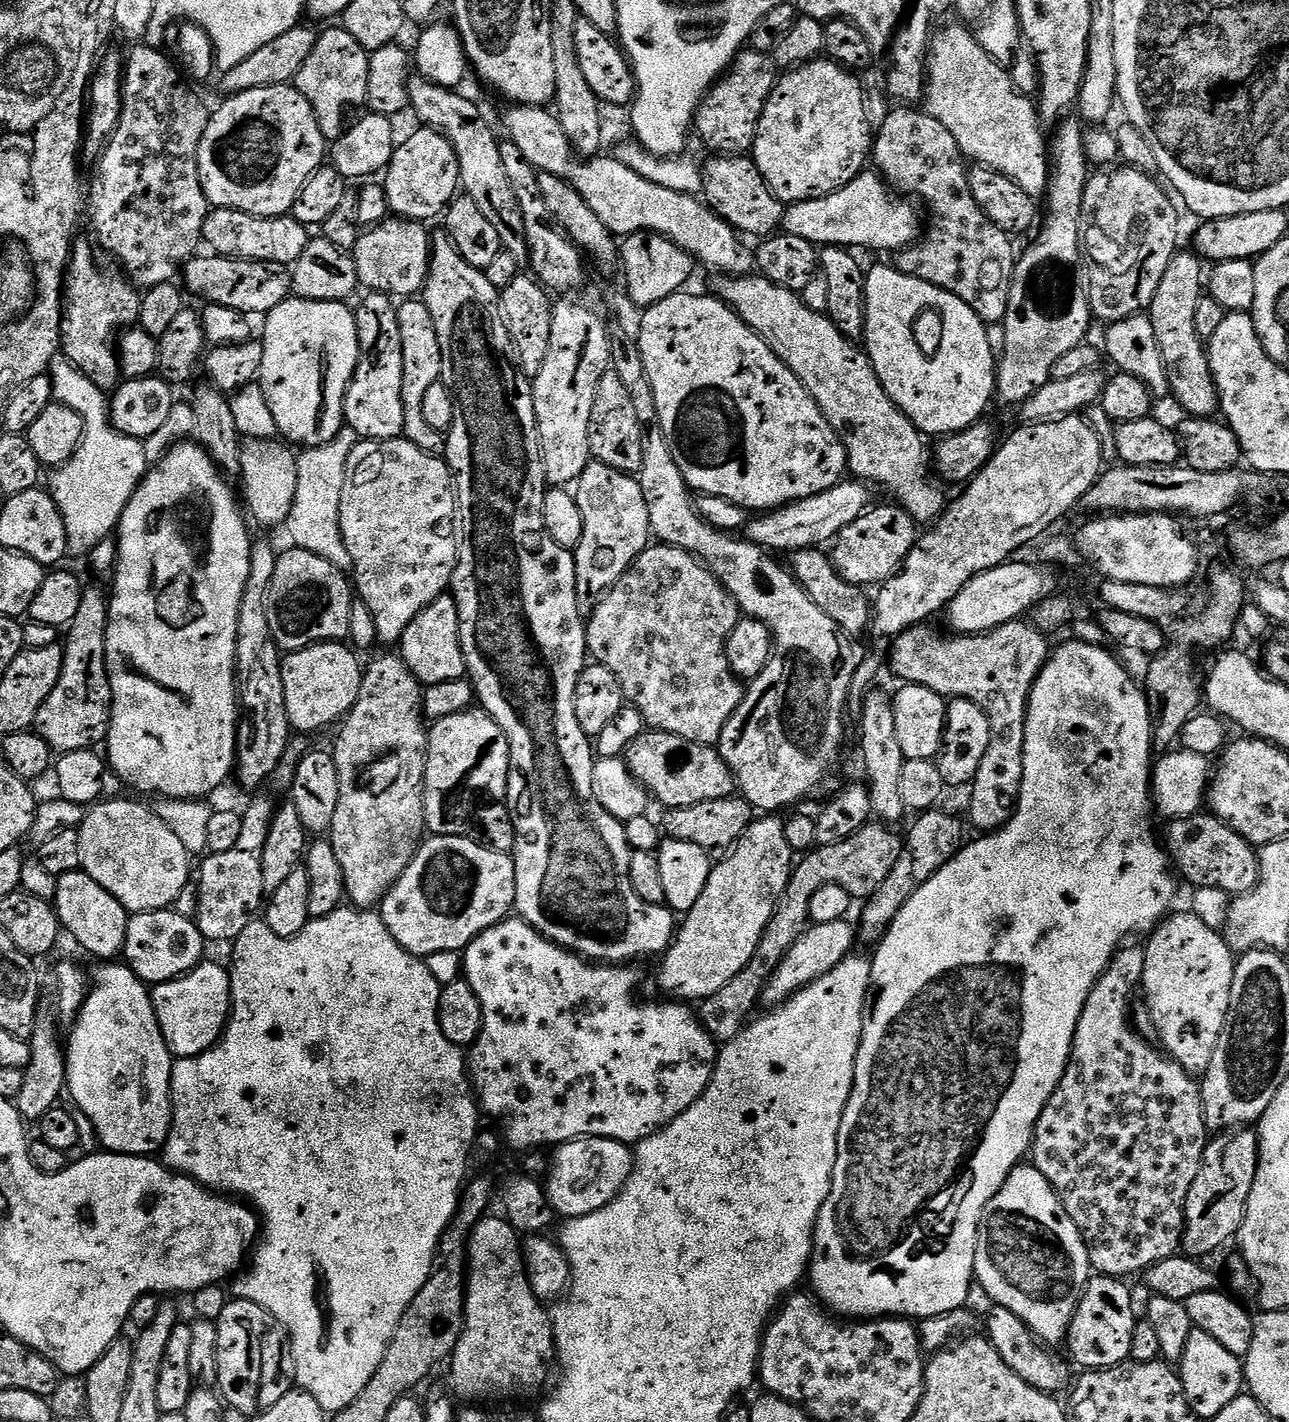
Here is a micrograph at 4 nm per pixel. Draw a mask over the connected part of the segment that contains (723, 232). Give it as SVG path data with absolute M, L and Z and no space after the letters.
M512 104L504 112L504 128L508 131L507 139L512 141L514 146L518 146L522 158L529 163L529 166L534 168L537 173L554 174L572 184L574 190L578 190L578 194L582 194L582 198L586 198L586 202L598 214L598 218L602 218L602 222L606 222L606 226L614 236L623 238L623 236L632 236L635 232L665 236L667 240L673 240L683 252L687 252L699 263L701 260L706 267L717 268L720 272L729 272L732 276L746 275L745 277L747 277L755 269L755 251L751 247L748 249L743 244L745 241L742 239L741 233L730 227L721 216L716 215L703 199L687 196L678 190L666 190L666 186L654 186L654 182L646 182L646 178L642 178L642 174L634 174L634 170L630 170L630 166L622 166L622 162L612 154L578 158L578 152L573 147L559 115L555 111L535 104Z

